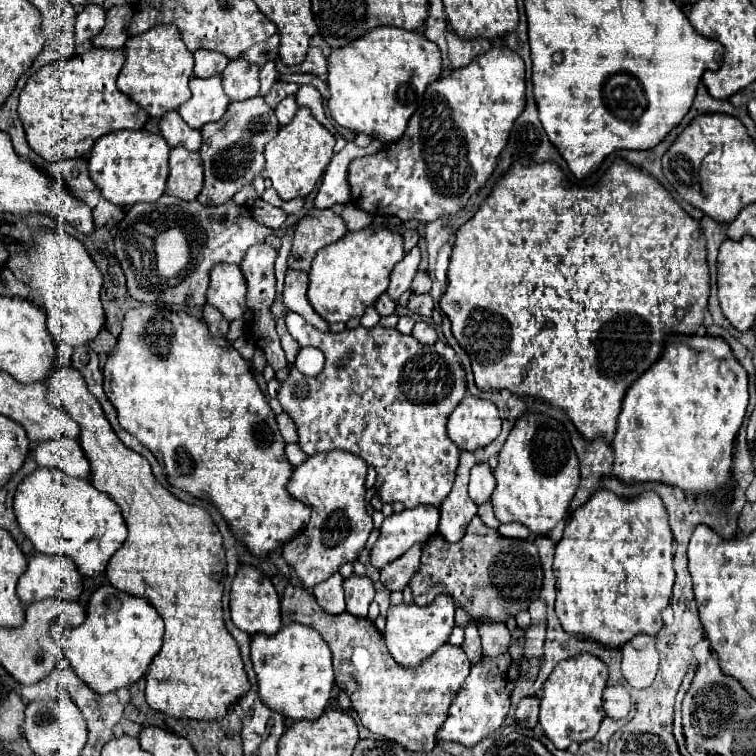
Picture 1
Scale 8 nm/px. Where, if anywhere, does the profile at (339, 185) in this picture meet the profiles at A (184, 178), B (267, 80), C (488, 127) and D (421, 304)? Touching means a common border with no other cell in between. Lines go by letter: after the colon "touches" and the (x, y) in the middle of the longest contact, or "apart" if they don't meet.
A: apart
B: apart
C: touches (349, 165)
D: apart

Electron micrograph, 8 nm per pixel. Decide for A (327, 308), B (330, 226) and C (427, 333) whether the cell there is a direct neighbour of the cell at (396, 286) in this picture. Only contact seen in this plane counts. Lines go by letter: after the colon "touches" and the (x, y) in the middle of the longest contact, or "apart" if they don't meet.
A: touches (393, 268)
B: apart
C: apart

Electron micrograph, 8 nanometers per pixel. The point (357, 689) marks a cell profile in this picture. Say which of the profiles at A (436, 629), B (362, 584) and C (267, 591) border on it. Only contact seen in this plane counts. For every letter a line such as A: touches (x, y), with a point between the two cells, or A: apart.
A: touches (403, 665)
B: touches (355, 615)
C: touches (280, 612)

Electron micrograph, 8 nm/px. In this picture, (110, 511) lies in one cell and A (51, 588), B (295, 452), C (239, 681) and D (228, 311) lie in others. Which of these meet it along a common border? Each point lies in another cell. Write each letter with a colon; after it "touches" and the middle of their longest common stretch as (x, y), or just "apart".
A: touches (65, 556)
B: apart
C: touches (121, 514)
D: apart

